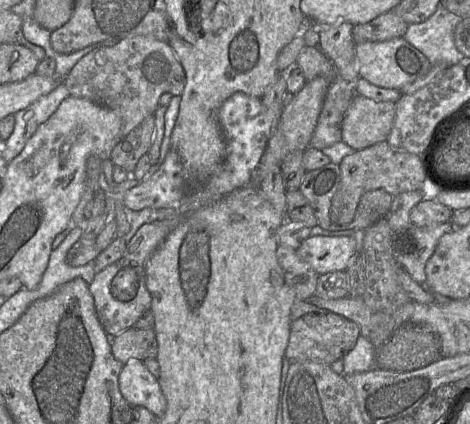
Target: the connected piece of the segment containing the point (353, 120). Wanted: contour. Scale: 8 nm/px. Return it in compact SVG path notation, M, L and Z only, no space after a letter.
M356 94L341 123L342 141L354 150L362 150L388 139L396 104L375 101Z

